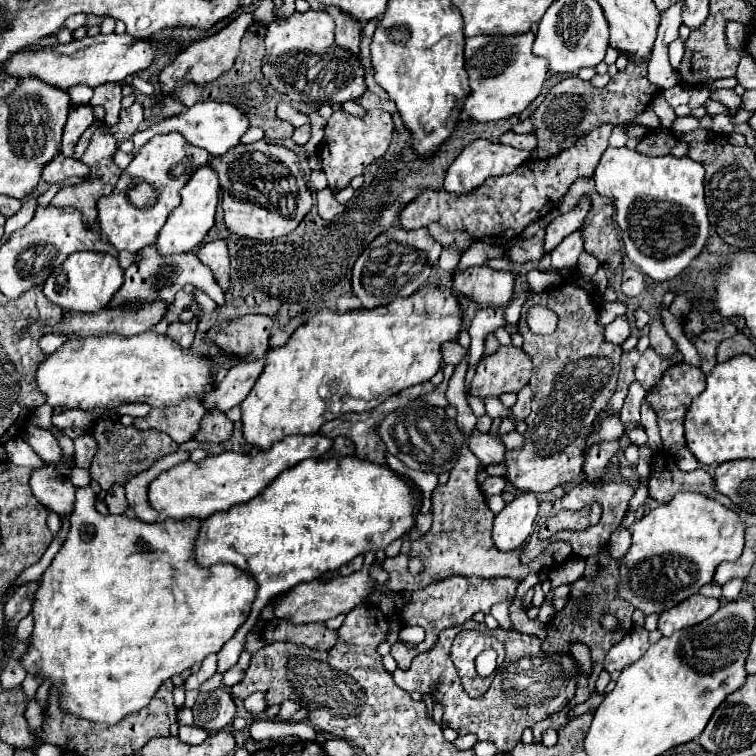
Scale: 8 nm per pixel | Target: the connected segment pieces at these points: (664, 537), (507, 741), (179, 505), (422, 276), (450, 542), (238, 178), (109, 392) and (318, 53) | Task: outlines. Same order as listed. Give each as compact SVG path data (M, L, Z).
M677 493L671 503L655 507L643 519L631 525L633 543L619 563L619 595L623 595L623 599L627 599L635 609L641 609L645 615L663 613L675 603L681 603L683 599L695 595L701 585L711 583L711 577L719 563L739 559L743 551L743 533L745 525L739 521L739 515L735 511L705 495Z
M455 627L441 631L435 641L435 647L431 647L431 651L417 655L407 671L397 669L393 673L393 679L401 689L409 693L419 691L425 697L431 693L431 685L435 685L437 691L431 697L435 703L443 705L443 721L449 727L453 727L459 735L473 733L481 741L491 741L501 753L509 753L521 741L523 729L533 727L537 721L561 711L571 701L571 697L575 695L577 669L573 659L567 655L543 653L541 641L537 637L505 629L493 629L491 635L503 641L505 659L501 667L495 671L491 689L477 699L471 699L463 691L459 675L455 673L455 667L449 659L449 647L455 637Z
M313 433L313 435L291 435L279 443L275 443L267 451L259 451L257 455L241 455L235 451L225 451L221 455L209 455L201 461L183 461L169 471L155 477L147 487L149 505L171 519L205 519L215 511L229 509L237 503L245 503L259 495L281 471L297 465L303 459L315 459L327 453L333 447L333 439Z
M391 227L383 235L375 237L371 247L367 247L367 251L363 251L363 255L355 261L351 277L353 295L359 297L365 309L389 305L397 297L409 297L427 283L427 277L439 255L441 245L429 237L425 227L415 231Z
M463 447L455 467L449 473L447 485L437 485L437 489L431 495L433 501L433 525L431 529L413 541L411 553L421 557L423 561L423 571L421 575L411 575L407 569L409 555L397 555L397 557L387 557L383 561L383 569L389 573L389 581L385 583L387 589L393 593L399 591L415 591L421 589L433 581L439 581L443 577L451 575L461 575L461 577L481 577L481 579L491 579L491 577L511 577L515 581L523 581L529 573L535 573L543 567L559 567L563 565L569 555L571 555L571 545L567 541L553 541L543 553L537 555L529 565L521 565L519 553L521 551L499 551L493 545L491 539L491 525L493 525L493 511L487 507L485 495L477 483L477 471L479 471L479 459L471 453L469 447Z
M265 141L237 145L221 157L213 157L207 165L219 177L225 225L239 237L277 239L291 233L311 209L311 191L299 157L283 145Z
M155 331L131 335L131 337L119 337L119 335L105 335L99 339L69 339L61 349L47 355L37 371L35 381L39 391L47 397L47 403L57 409L111 409L119 407L123 403L143 401L151 407L163 407L167 403L175 405L187 397L205 395L213 389L211 385L211 363L203 355L193 355L191 351L179 349L177 343L173 343L167 335L157 335Z
M305 11L293 13L287 19L275 19L267 27L265 45L267 53L261 65L265 79L279 93L285 93L293 103L345 103L357 99L367 87L363 83L365 71L349 51L335 45L333 39L333 19L327 11Z

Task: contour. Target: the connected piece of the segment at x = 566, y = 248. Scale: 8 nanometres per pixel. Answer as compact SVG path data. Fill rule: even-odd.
M581 231L571 233L567 239L563 239L553 251L551 251L551 267L557 271L569 269L577 265L577 257L583 251L583 241L581 241Z

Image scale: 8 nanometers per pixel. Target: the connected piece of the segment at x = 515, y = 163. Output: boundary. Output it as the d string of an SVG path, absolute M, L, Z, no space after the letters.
M475 139L451 163L447 177L445 177L445 189L451 191L451 193L469 193L469 191L477 189L487 177L507 175L507 173L515 171L529 157L531 157L529 151L515 149L515 147L509 147L509 145L501 145L501 143L491 143L491 141L485 141L485 139Z

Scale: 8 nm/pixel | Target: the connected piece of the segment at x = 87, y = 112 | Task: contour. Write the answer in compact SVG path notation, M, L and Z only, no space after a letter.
M79 105L79 107L73 107L69 111L69 117L67 117L67 123L63 129L63 143L61 143L61 153L65 157L73 155L73 145L77 143L81 133L87 127L91 127L93 123L95 123L95 117L93 117L91 105Z

